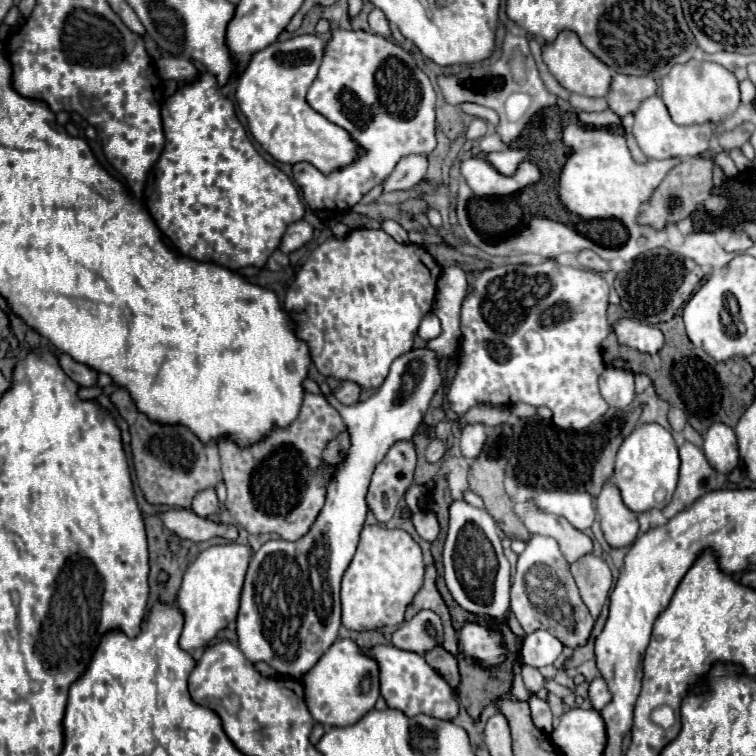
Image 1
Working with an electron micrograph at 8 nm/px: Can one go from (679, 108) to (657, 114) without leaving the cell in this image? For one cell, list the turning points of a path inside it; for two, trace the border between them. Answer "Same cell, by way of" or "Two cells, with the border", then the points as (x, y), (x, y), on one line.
Two cells, with the border (662, 98), (672, 120), (676, 124), (689, 126), (712, 123), (714, 126)

